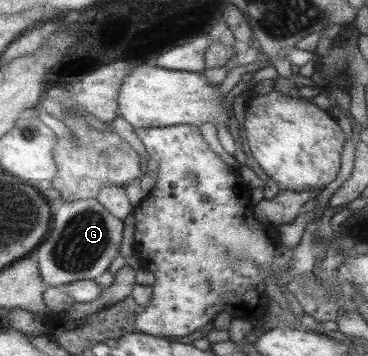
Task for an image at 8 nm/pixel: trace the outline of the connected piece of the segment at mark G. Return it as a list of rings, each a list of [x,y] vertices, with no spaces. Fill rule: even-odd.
[[[78,200],[64,202],[58,212],[53,214],[50,229],[41,244],[34,249],[34,256],[46,287],[63,289],[66,284],[77,280],[96,280],[100,275],[107,275],[109,265],[119,256],[122,243],[124,222],[112,216],[97,200]]]

